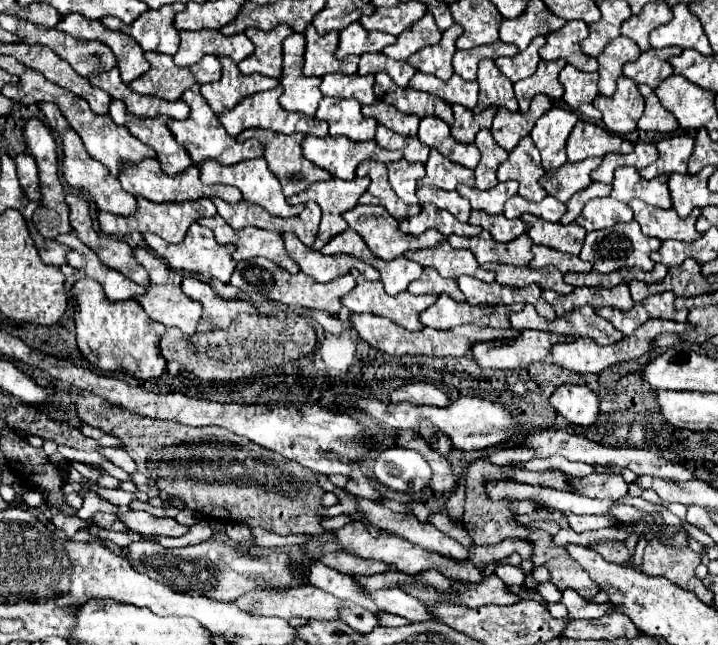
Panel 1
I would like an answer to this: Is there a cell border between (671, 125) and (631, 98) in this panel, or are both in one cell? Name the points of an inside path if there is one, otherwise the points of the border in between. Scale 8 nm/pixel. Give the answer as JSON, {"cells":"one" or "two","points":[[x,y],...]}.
{"cells":"two","points":[[637,85],[640,94],[642,94],[645,100],[645,108],[642,117],[640,118],[640,120],[638,120],[637,128]]}

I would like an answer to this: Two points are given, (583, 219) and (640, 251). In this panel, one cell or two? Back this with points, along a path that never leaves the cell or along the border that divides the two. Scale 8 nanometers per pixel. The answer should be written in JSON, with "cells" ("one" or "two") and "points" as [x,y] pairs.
{"cells":"two","points":[[587,233],[595,232],[596,230],[603,230],[604,228],[610,228],[610,226],[615,226],[619,223],[629,222],[633,219]]}

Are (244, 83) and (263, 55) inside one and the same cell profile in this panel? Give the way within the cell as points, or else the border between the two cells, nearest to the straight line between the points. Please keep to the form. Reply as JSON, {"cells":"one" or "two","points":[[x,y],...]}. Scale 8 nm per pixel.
{"cells":"two","points":[[237,63],[238,68],[242,71],[242,74],[258,73],[264,76],[271,76],[272,78],[277,78],[280,81]]}

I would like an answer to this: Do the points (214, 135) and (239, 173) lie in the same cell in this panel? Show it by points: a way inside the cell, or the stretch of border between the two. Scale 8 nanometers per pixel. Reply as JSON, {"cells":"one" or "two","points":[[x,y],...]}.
{"cells":"two","points":[[197,165],[203,164],[208,160],[215,160],[224,166],[231,166],[238,164],[238,162],[264,157]]}

